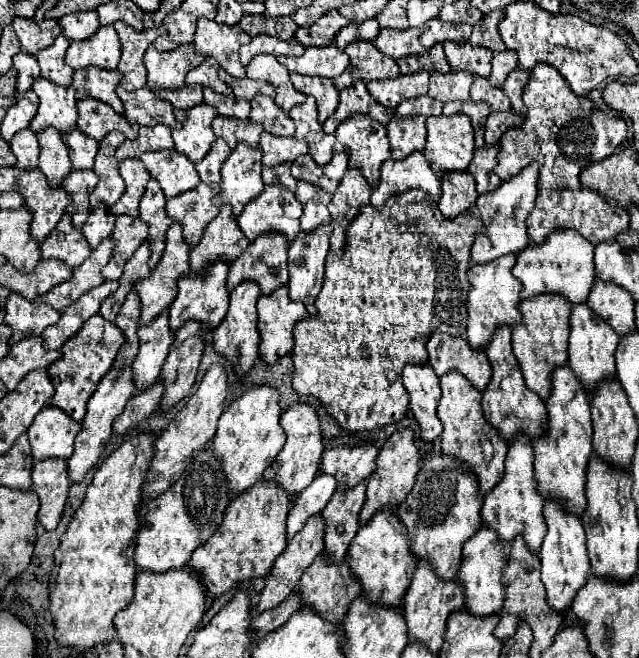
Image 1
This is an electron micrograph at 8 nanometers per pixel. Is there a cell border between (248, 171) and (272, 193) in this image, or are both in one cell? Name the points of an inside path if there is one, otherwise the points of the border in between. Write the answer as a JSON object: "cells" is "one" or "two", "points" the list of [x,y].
{"cells":"two","points":[[236,217],[241,215],[245,206],[253,198],[261,194],[264,184]]}

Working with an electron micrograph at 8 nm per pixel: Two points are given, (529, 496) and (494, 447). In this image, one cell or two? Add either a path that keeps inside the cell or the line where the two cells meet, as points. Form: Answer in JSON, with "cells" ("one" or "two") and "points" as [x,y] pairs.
{"cells":"two","points":[[484,495],[493,486],[496,486],[497,482],[503,477],[509,443]]}

